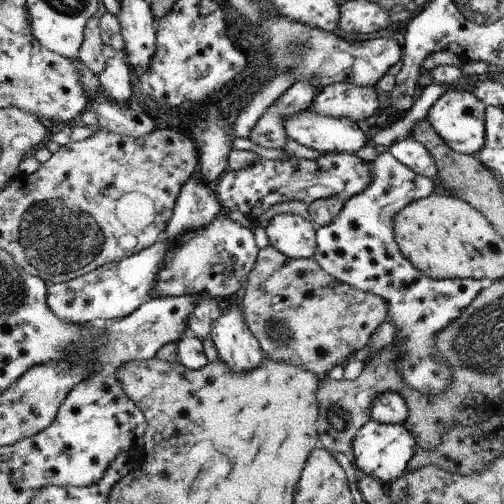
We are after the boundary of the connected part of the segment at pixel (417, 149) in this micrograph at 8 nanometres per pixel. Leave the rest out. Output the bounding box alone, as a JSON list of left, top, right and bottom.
[388,137,438,178]

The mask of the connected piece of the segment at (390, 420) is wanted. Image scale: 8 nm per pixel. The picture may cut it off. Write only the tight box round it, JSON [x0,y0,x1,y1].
[371,390,409,424]

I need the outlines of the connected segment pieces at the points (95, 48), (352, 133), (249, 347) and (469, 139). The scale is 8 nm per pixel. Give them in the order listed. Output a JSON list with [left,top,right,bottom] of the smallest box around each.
[[79,19,106,76],[284,109,366,155],[210,298,265,372],[426,89,487,155]]

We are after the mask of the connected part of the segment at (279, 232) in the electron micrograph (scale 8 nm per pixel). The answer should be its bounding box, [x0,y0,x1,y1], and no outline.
[265,214,316,258]

